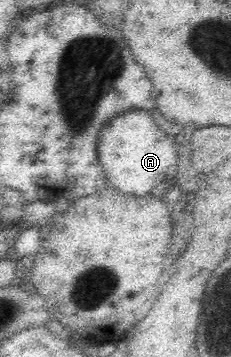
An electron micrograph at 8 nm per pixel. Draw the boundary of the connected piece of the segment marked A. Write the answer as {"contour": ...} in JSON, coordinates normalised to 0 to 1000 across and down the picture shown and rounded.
{"contour":[[[563,305],[537,319],[485,331],[485,342],[468,342],[468,353],[450,353],[450,364],[429,370],[420,429],[433,459],[459,499],[468,499],[468,515],[528,541],[623,552],[701,510],[727,510],[727,504],[762,496],[792,496],[810,479],[805,465],[788,459],[766,434],[753,387],[736,387],[736,378],[710,375],[693,364],[710,356],[710,347],[667,342],[675,333],[667,325],[649,325],[632,308]]]}

